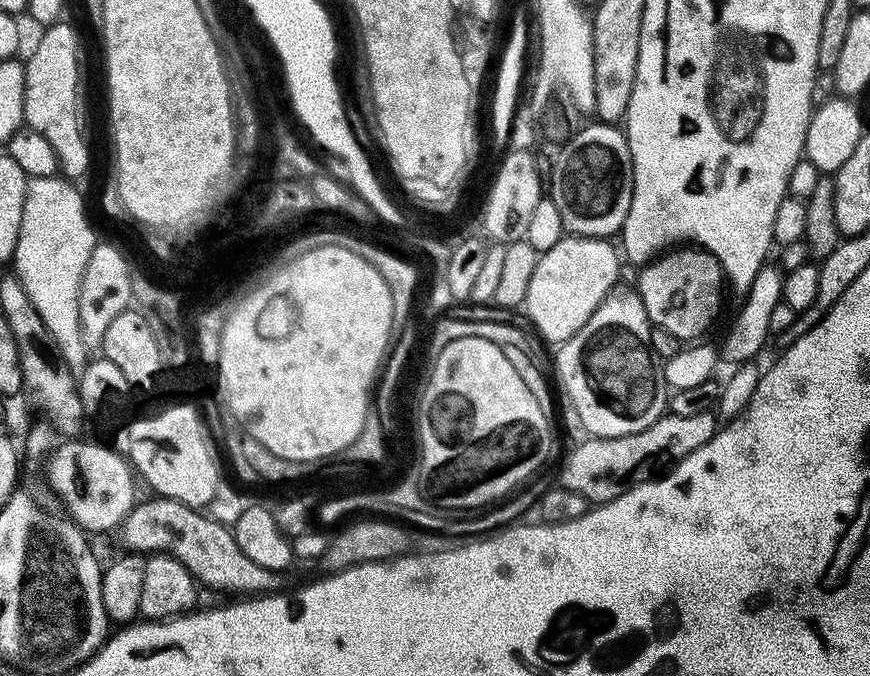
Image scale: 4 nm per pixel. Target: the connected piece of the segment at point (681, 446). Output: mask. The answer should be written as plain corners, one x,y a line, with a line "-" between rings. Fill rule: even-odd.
668,412
659,416
653,424
646,426
646,430
635,432
629,436
618,438
584,438
581,444
576,444
568,452
564,465
560,468
559,487
566,490
574,490
574,494
582,494
589,505
599,506
618,498
623,492
628,491
634,484
645,484
647,480
655,480
667,473
669,470
681,464
694,450
706,446
710,438
718,431
718,420
712,412
706,414
674,414

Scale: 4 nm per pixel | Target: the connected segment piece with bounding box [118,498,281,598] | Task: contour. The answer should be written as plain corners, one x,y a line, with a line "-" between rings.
151,498
152,500
141,499
133,508
130,515
126,517
124,523
118,529
118,535
124,539
124,548
129,552
137,554
155,554
164,552
168,556
178,558
186,570
196,579
197,585
213,588
216,592
233,592
231,595
236,598
247,598
261,594
272,594
277,591
281,577
275,572
266,570
258,566
258,562
250,562
242,550
238,550
238,542
232,536
231,527
226,523
219,524
216,520
211,520
200,510
194,510
188,504
183,504
177,500
166,500
163,498

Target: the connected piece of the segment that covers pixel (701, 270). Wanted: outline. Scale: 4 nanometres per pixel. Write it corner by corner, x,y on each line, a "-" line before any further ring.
680,246
648,261
639,272
640,277
634,284
646,306
649,321
659,331
661,328
680,340
688,340
684,342
699,341
703,337
700,335
715,322
724,300
726,277
716,257
699,246

